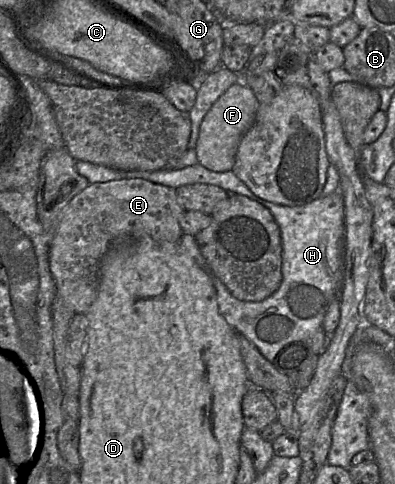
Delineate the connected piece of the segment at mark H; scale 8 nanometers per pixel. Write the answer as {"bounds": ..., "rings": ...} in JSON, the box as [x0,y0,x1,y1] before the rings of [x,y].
{"bounds":[210,188,345,363],"rings":[[[340,188],[328,196],[301,206],[283,206],[262,199],[280,228],[282,242],[282,282],[280,287],[262,301],[242,301],[235,298],[215,275],[210,275],[216,289],[220,313],[236,332],[246,337],[267,359],[273,363],[278,352],[290,343],[306,341],[318,330],[323,329],[323,319],[334,298],[339,298],[344,278],[344,229],[345,207]]]}

